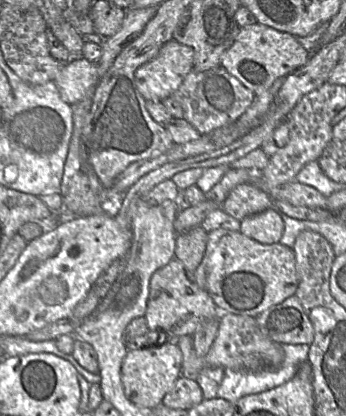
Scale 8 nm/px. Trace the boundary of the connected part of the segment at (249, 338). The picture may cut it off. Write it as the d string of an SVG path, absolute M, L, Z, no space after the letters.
M229 312L221 314L218 333L205 356L196 354L193 335L182 335L177 337L175 341L183 356L181 375L189 378L196 378L203 369L208 367L229 368L252 373L273 372L282 366L285 359L282 345L263 334L256 317Z

